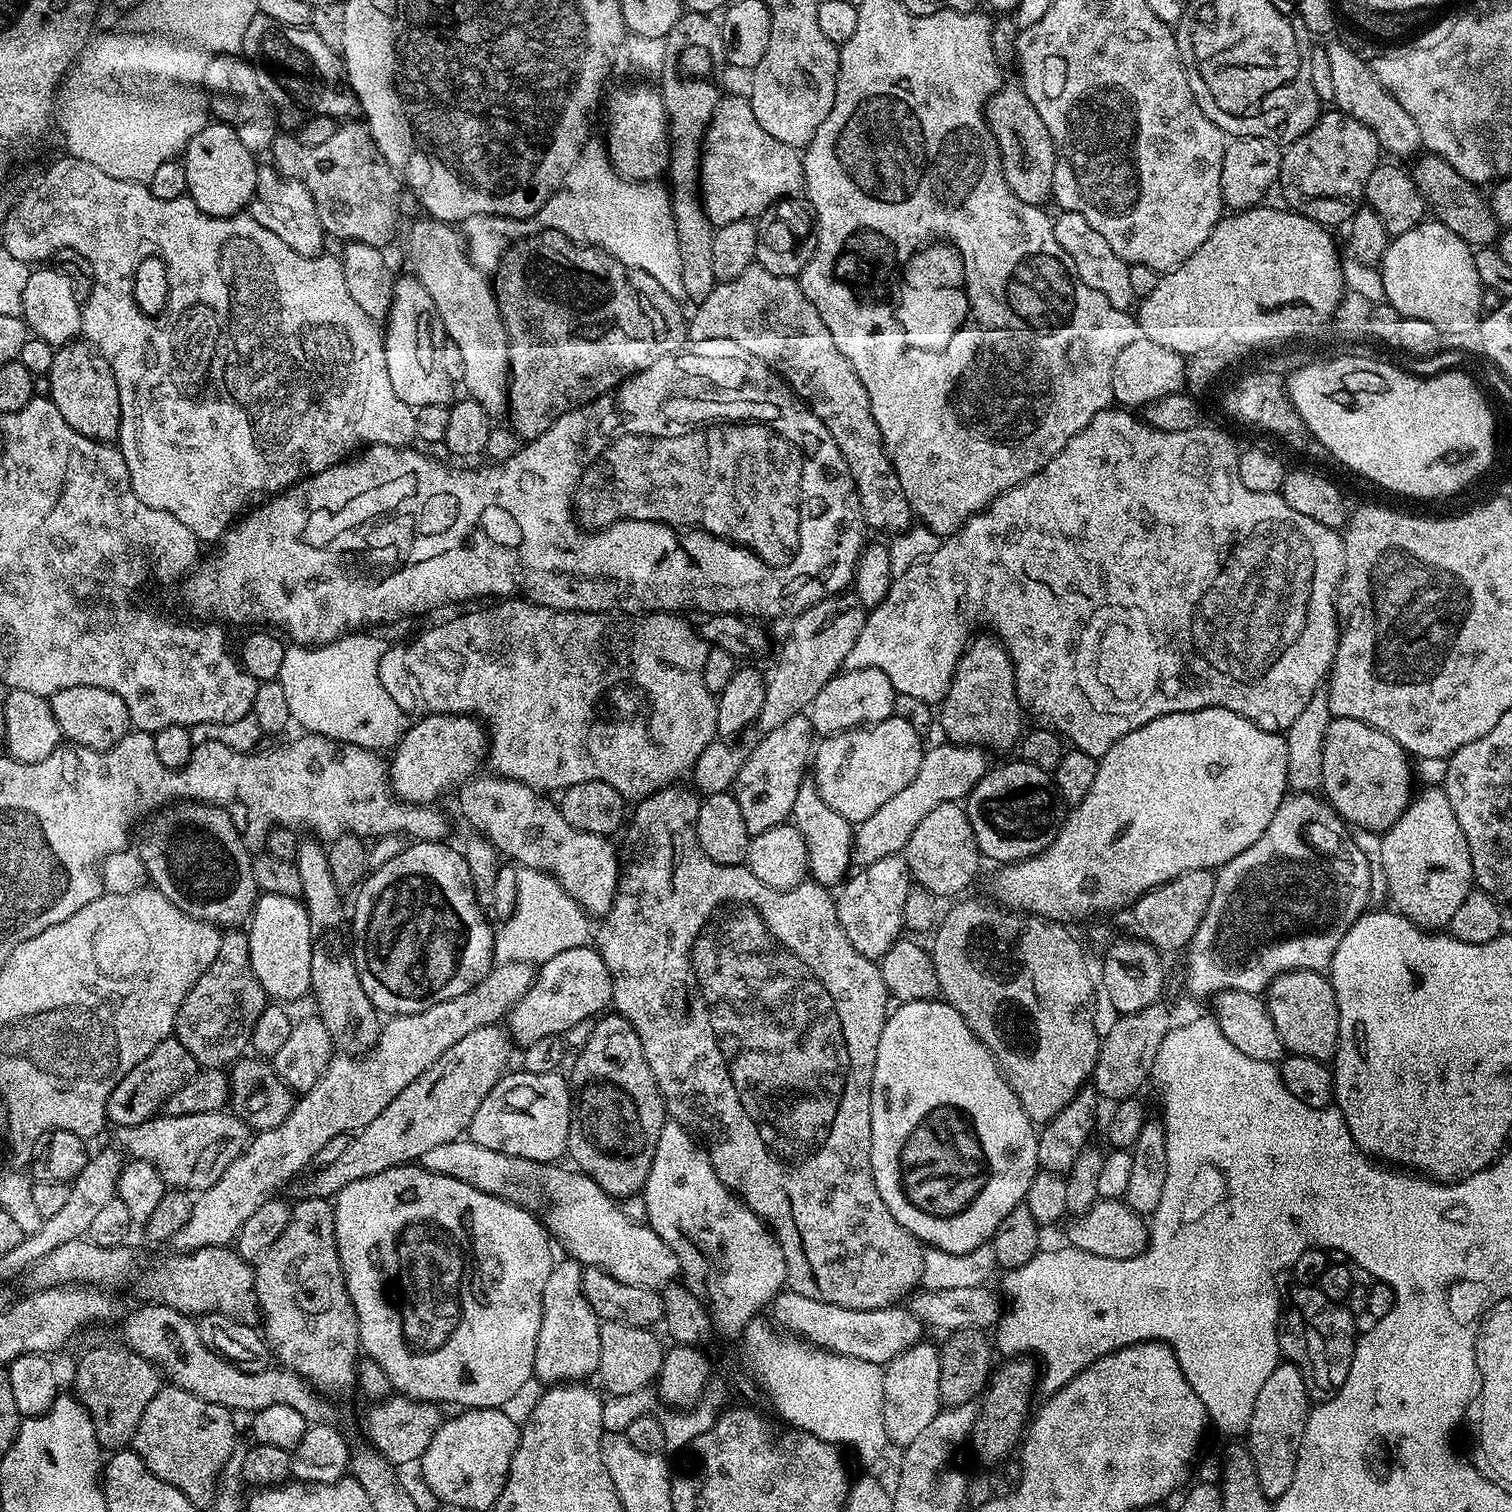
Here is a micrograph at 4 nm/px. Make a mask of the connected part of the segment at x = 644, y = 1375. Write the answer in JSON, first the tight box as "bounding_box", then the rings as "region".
{"bounding_box":[598,1320,666,1397],"region":[[[605,1320],[601,1323],[598,1380],[604,1383],[603,1391],[609,1397],[645,1391],[649,1387],[648,1383],[651,1380],[653,1383],[659,1377],[666,1348],[660,1345],[660,1340],[654,1333],[647,1328],[630,1326],[626,1322]]]}

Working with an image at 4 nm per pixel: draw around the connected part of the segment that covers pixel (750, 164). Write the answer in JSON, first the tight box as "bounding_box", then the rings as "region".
{"bounding_box":[700,95,804,228],"region":[[[721,95],[720,105],[708,123],[702,145],[700,161],[700,191],[704,201],[704,213],[716,228],[726,226],[730,222],[752,220],[758,218],[773,204],[792,198],[804,187],[804,161],[801,153],[795,148],[786,146],[786,142],[778,142],[778,138],[770,138],[762,126],[758,126],[758,118],[754,118],[752,101],[747,95]]]}

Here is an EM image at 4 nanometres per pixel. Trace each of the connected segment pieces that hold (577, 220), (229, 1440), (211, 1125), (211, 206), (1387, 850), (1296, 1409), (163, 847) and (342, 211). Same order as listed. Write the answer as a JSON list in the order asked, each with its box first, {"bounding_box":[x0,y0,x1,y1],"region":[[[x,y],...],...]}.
[{"bounding_box":[462,138,686,301],"region":[[[595,138],[589,139],[560,187],[539,212],[522,220],[513,216],[467,216],[462,222],[464,248],[478,271],[492,274],[497,271],[504,251],[516,244],[515,240],[524,242],[537,232],[555,230],[578,244],[601,248],[627,268],[650,274],[666,294],[683,301],[686,285],[682,282],[682,258],[672,198],[669,189],[665,185],[663,188],[660,182],[656,178],[647,182],[629,180],[620,175],[608,156],[607,147]]]},{"bounding_box":[131,1386,238,1510],"region":[[[164,1386],[146,1408],[146,1414],[142,1416],[142,1422],[134,1434],[131,1447],[143,1458],[148,1469],[158,1474],[158,1478],[182,1490],[182,1494],[186,1494],[186,1498],[190,1498],[194,1506],[208,1510],[215,1505],[216,1490],[222,1470],[230,1454],[238,1447],[236,1424],[232,1419],[234,1419],[234,1413],[231,1408],[218,1406],[214,1402],[206,1402],[206,1398],[198,1398],[198,1394],[190,1394],[190,1390]]]},{"bounding_box":[111,1110,254,1194],"region":[[[228,1110],[182,1116],[157,1114],[138,1126],[113,1127],[111,1131],[111,1143],[121,1153],[153,1164],[169,1189],[193,1194],[213,1188],[225,1170],[248,1149],[254,1135],[244,1120]]]},{"bounding_box":[182,122,258,216],"region":[[[209,122],[205,128],[198,130],[194,138],[188,143],[182,153],[182,163],[186,170],[186,182],[188,183],[187,195],[207,216],[239,216],[251,205],[253,196],[256,195],[256,169],[258,167],[257,157],[242,141],[238,134],[230,130],[230,126],[219,122]]]},{"bounding_box":[1381,787,1474,930],"region":[[[1443,787],[1428,788],[1425,792],[1417,791],[1408,809],[1381,835],[1382,870],[1386,870],[1387,899],[1392,900],[1391,907],[1425,930],[1444,930],[1451,925],[1458,906],[1462,906],[1466,894],[1474,891],[1472,879],[1472,859],[1470,846],[1466,846],[1466,834],[1462,834],[1462,826],[1458,826],[1458,818],[1454,818],[1454,810],[1450,807],[1450,798],[1446,798]]]},{"bounding_box":[1246,1362,1310,1502],"region":[[[1287,1362],[1277,1363],[1274,1374],[1270,1374],[1266,1382],[1262,1382],[1262,1390],[1258,1390],[1254,1398],[1254,1410],[1250,1414],[1246,1429],[1246,1447],[1252,1456],[1254,1470],[1258,1470],[1258,1486],[1262,1486],[1262,1494],[1266,1494],[1273,1502],[1282,1494],[1286,1494],[1286,1490],[1290,1490],[1290,1481],[1294,1479],[1296,1465],[1296,1447],[1300,1445],[1300,1439],[1306,1430],[1309,1411],[1310,1397],[1298,1366]]]},{"bounding_box":[138,799,258,926],"region":[[[177,799],[149,815],[152,817],[140,828],[138,851],[148,871],[149,881],[157,892],[170,898],[174,906],[208,924],[240,926],[251,917],[252,907],[258,899],[258,889],[254,882],[253,853],[248,852],[228,811],[227,807],[202,800]]]},{"bounding_box":[270,123,402,249],"region":[[[341,123],[334,138],[328,139],[322,146],[302,146],[295,135],[278,134],[270,149],[271,156],[271,167],[281,176],[306,186],[329,237],[337,236],[340,242],[387,249],[396,232],[402,185],[391,166],[382,158],[363,123]]]}]

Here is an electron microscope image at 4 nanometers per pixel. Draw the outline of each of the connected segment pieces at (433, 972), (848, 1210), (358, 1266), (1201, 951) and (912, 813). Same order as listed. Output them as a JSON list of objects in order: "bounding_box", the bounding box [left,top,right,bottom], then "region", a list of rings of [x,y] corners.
[{"bounding_box":[350,840,496,1017],"region":[[[422,840],[409,843],[408,848],[398,854],[396,858],[390,858],[380,867],[373,867],[368,875],[364,877],[364,883],[360,885],[356,896],[356,909],[350,912],[350,923],[352,925],[352,952],[356,956],[358,974],[362,978],[362,990],[370,998],[370,1002],[376,1008],[377,1013],[392,1012],[393,1017],[413,1016],[419,1012],[429,1012],[434,1006],[442,1002],[450,1002],[454,998],[462,998],[466,993],[472,991],[477,984],[481,984],[484,977],[494,967],[494,953],[496,951],[496,938],[494,927],[487,920],[485,909],[480,907],[476,900],[476,888],[472,885],[470,866],[464,860],[464,853],[459,847],[451,848],[448,842],[438,840]]]},{"bounding_box":[594,786,925,1310],"region":[[[669,786],[658,790],[653,796],[646,796],[635,805],[636,813],[631,813],[632,832],[636,835],[636,841],[632,844],[632,853],[622,868],[620,886],[616,894],[616,901],[612,904],[611,911],[608,912],[604,924],[600,928],[600,933],[595,933],[594,944],[600,956],[606,962],[608,973],[612,975],[612,997],[614,1008],[619,1015],[626,1017],[630,1026],[638,1034],[638,1038],[644,1047],[646,1062],[650,1062],[650,1070],[660,1087],[660,1093],[664,1096],[666,1112],[675,1123],[682,1125],[687,1132],[699,1138],[704,1147],[708,1150],[708,1157],[712,1160],[714,1170],[723,1184],[735,1192],[745,1204],[750,1206],[760,1215],[761,1220],[776,1233],[777,1240],[782,1246],[782,1254],[786,1258],[788,1267],[787,1287],[798,1294],[806,1294],[806,1298],[814,1298],[822,1302],[830,1302],[834,1306],[843,1308],[857,1308],[858,1310],[874,1310],[875,1308],[891,1308],[899,1305],[909,1294],[917,1291],[921,1283],[923,1274],[923,1256],[925,1245],[916,1239],[914,1234],[910,1234],[902,1225],[896,1221],[894,1214],[886,1210],[886,1202],[882,1202],[882,1194],[878,1194],[878,1186],[874,1186],[874,1174],[872,1173],[872,1163],[870,1154],[872,1153],[872,1131],[870,1130],[870,1110],[872,1109],[872,1079],[874,1078],[874,1058],[878,1058],[878,1042],[882,1038],[882,1030],[886,1026],[890,1015],[890,997],[886,990],[886,982],[882,982],[880,965],[875,960],[866,958],[854,950],[854,945],[850,943],[850,938],[846,938],[846,930],[842,930],[842,922],[838,922],[838,910],[836,909],[836,896],[833,895],[825,885],[815,882],[805,882],[799,884],[794,890],[789,892],[779,892],[773,888],[768,888],[766,882],[758,882],[754,874],[744,864],[719,864],[714,862],[702,850],[696,833],[696,819],[700,813],[702,803],[701,797],[697,795],[691,787],[680,788],[681,786]]]},{"bounding_box":[334,1164,554,1410],"region":[[[403,1164],[401,1168],[391,1168],[378,1176],[346,1186],[335,1197],[334,1207],[336,1241],[348,1283],[348,1293],[360,1323],[360,1347],[363,1355],[378,1362],[378,1366],[390,1374],[393,1389],[409,1400],[427,1400],[441,1406],[461,1404],[459,1407],[464,1410],[504,1408],[507,1400],[514,1399],[535,1373],[534,1356],[538,1346],[538,1332],[542,1330],[542,1298],[546,1282],[550,1282],[554,1263],[554,1244],[543,1223],[527,1207],[514,1204],[502,1196],[491,1196],[477,1188],[463,1187],[458,1178],[438,1175],[416,1164]]]},{"bounding_box":[1182,795,1372,998],"region":[[[1285,795],[1284,801],[1280,803],[1274,814],[1274,818],[1270,818],[1270,826],[1266,826],[1266,834],[1262,834],[1262,838],[1258,838],[1258,842],[1254,842],[1254,846],[1242,850],[1242,854],[1230,858],[1230,862],[1226,862],[1220,868],[1215,869],[1214,895],[1210,897],[1210,906],[1206,906],[1206,914],[1202,918],[1202,922],[1198,922],[1198,930],[1194,930],[1194,938],[1188,943],[1186,949],[1188,965],[1182,968],[1184,975],[1183,987],[1185,989],[1189,988],[1196,996],[1208,996],[1208,998],[1215,998],[1219,992],[1225,992],[1226,990],[1242,990],[1243,992],[1260,994],[1267,990],[1274,978],[1278,978],[1278,974],[1293,972],[1294,970],[1324,972],[1331,965],[1334,950],[1338,950],[1338,942],[1342,942],[1342,938],[1346,938],[1346,930],[1350,930],[1350,926],[1354,926],[1356,919],[1364,915],[1369,907],[1372,894],[1370,890],[1370,866],[1366,854],[1362,854],[1362,850],[1358,850],[1355,842],[1348,842],[1348,844],[1342,845],[1341,848],[1326,853],[1325,856],[1318,849],[1311,848],[1304,841],[1304,831],[1307,830],[1308,824],[1316,823],[1325,824],[1326,827],[1332,828],[1335,824],[1338,824],[1338,817],[1335,812],[1326,807],[1325,801],[1319,795]]]},{"bounding_box":[854,743,990,866],"region":[[[943,743],[925,751],[922,766],[918,766],[918,774],[914,774],[914,782],[910,782],[910,786],[894,794],[894,798],[890,798],[890,802],[886,802],[878,814],[870,814],[870,818],[855,829],[854,860],[857,865],[867,866],[882,858],[901,855],[914,830],[918,830],[918,822],[922,822],[930,810],[963,801],[972,787],[990,770],[989,753],[985,749],[971,744]]]}]

